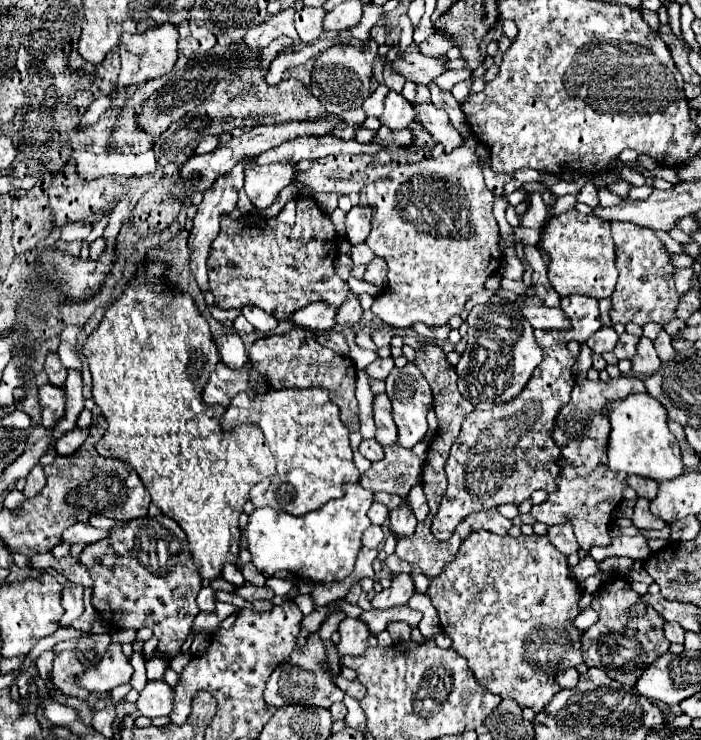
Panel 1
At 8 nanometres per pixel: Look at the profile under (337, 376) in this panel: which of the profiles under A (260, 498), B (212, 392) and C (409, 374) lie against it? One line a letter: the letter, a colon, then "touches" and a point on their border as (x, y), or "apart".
A: touches (328, 396)
B: touches (248, 381)
C: apart

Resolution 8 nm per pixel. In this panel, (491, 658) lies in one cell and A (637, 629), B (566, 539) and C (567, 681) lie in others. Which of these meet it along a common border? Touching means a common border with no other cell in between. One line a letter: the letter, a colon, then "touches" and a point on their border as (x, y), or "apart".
A: touches (581, 648)
B: touches (555, 546)
C: touches (561, 672)

